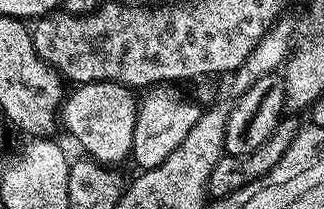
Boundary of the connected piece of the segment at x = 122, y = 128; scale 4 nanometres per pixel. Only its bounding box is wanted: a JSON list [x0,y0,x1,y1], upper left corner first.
[60,81,139,166]

